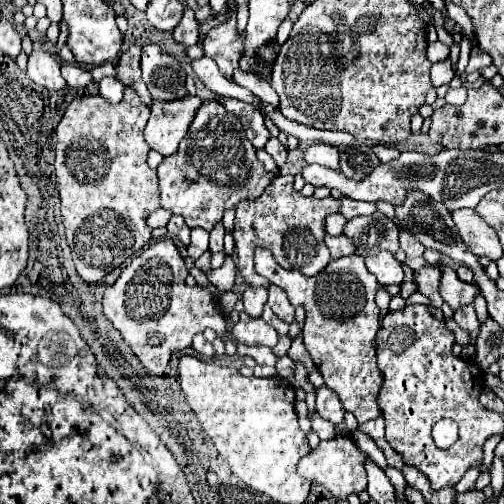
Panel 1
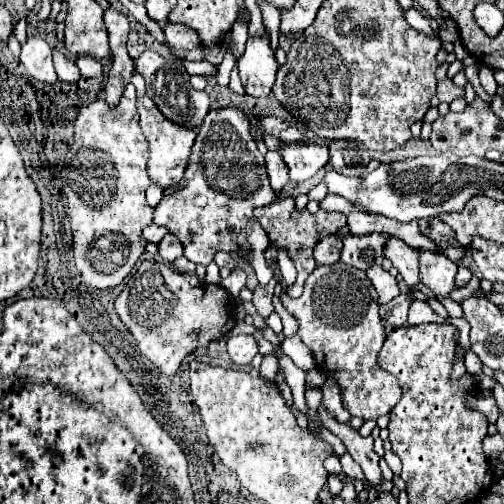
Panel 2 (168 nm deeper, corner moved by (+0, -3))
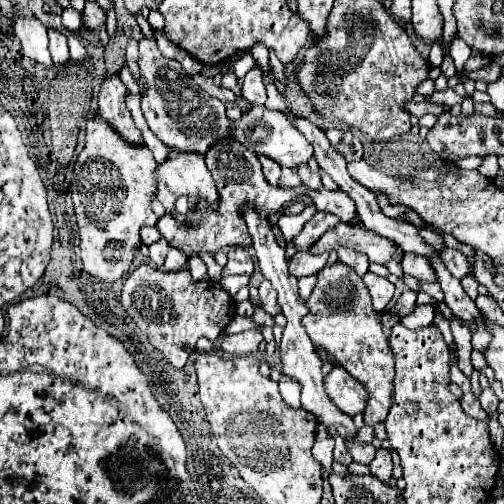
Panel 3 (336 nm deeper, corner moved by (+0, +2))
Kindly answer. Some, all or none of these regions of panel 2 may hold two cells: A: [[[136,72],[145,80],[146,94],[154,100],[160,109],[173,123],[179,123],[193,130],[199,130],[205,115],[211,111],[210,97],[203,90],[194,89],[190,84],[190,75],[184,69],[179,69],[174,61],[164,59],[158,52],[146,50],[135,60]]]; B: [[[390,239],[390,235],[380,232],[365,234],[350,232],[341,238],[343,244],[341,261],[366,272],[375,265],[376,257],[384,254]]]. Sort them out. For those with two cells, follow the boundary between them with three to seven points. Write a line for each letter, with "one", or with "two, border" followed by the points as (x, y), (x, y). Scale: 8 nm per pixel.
A: one
B: one

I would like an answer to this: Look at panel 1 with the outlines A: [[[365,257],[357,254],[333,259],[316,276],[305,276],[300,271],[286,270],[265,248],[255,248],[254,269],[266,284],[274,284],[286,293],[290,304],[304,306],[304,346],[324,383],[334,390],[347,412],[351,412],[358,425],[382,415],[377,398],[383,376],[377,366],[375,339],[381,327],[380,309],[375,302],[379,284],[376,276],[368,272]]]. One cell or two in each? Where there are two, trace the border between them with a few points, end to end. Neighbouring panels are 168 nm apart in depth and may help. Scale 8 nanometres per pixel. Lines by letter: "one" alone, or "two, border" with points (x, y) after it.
A: one

